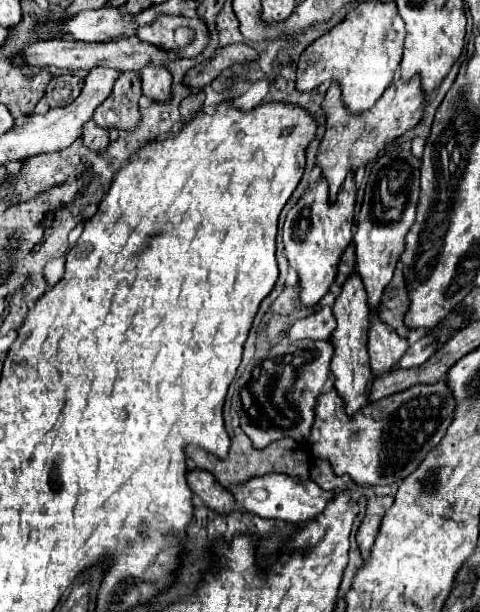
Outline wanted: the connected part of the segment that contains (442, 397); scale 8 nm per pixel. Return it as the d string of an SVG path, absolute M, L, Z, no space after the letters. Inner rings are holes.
M445 379L373 401L353 417L345 413L345 403L333 389L317 399L309 441L315 457L327 459L337 475L347 473L357 485L391 485L419 467L423 457L443 439L453 413L455 397L451 397Z

